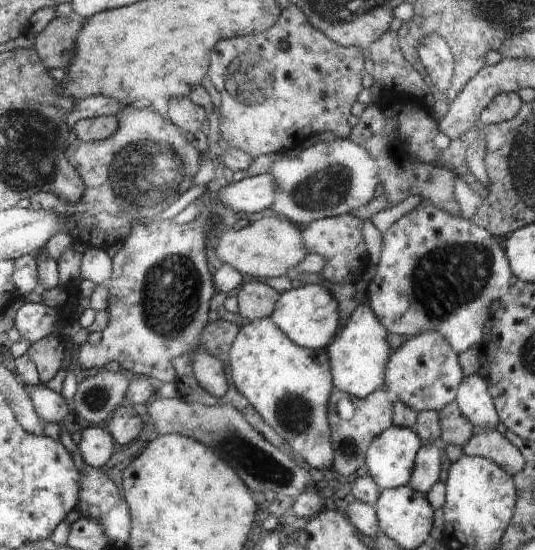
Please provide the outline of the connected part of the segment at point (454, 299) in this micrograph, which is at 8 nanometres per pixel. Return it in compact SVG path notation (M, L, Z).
M423 199L415 208L395 221L383 237L381 258L376 274L366 289L370 308L388 333L411 337L416 333L437 331L455 352L478 347L484 334L483 326L489 317L489 305L507 289L511 277L507 258L497 241L485 228L439 208L430 199Z

